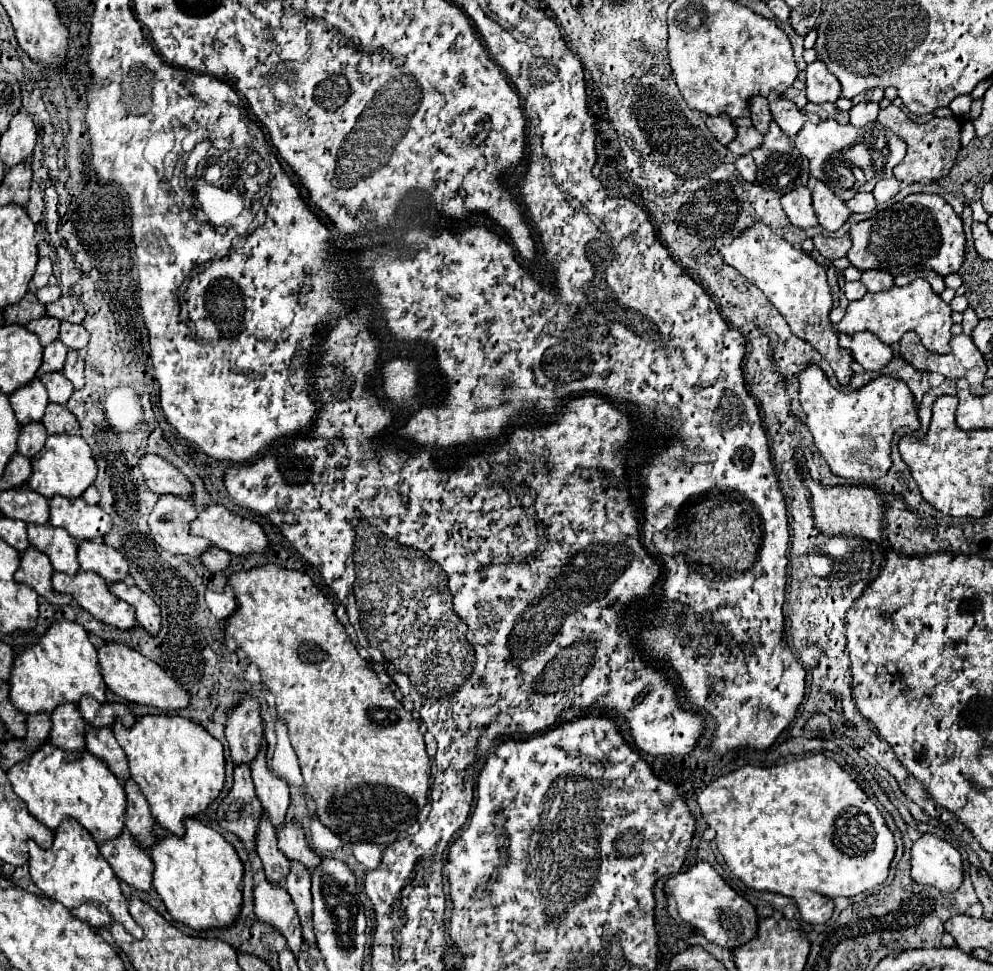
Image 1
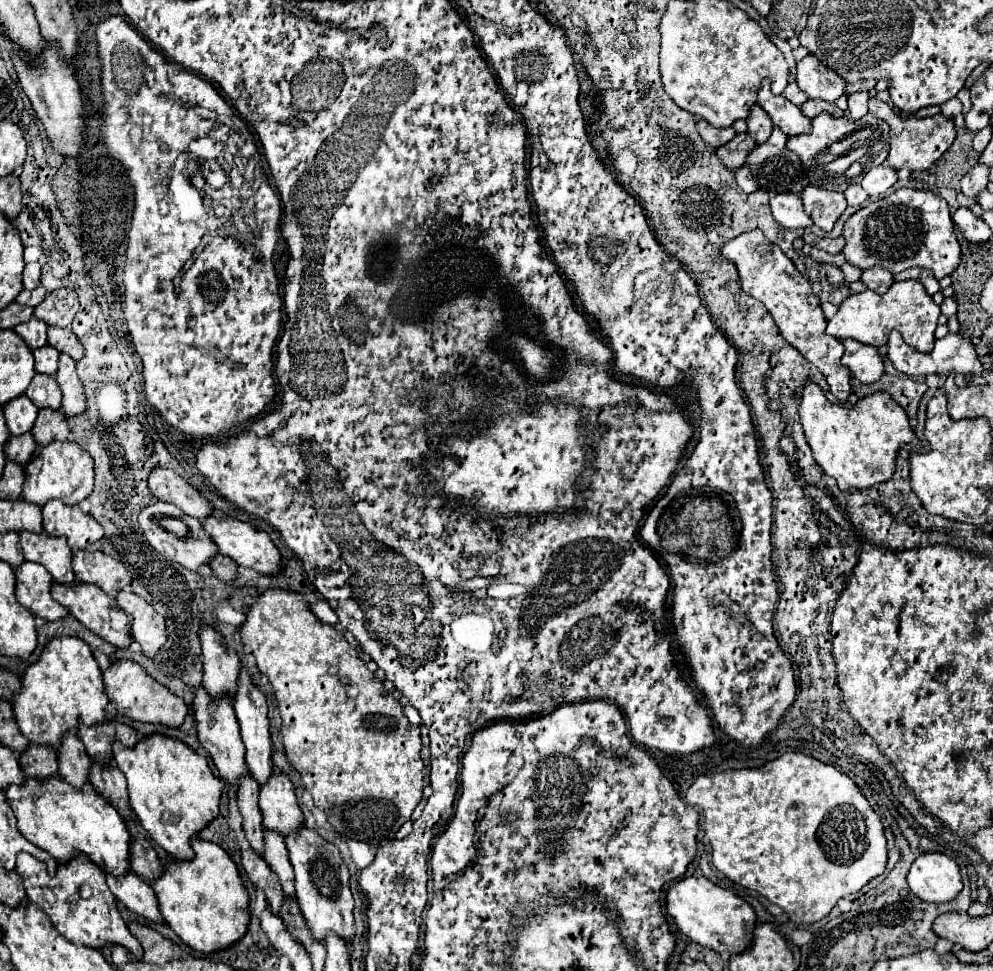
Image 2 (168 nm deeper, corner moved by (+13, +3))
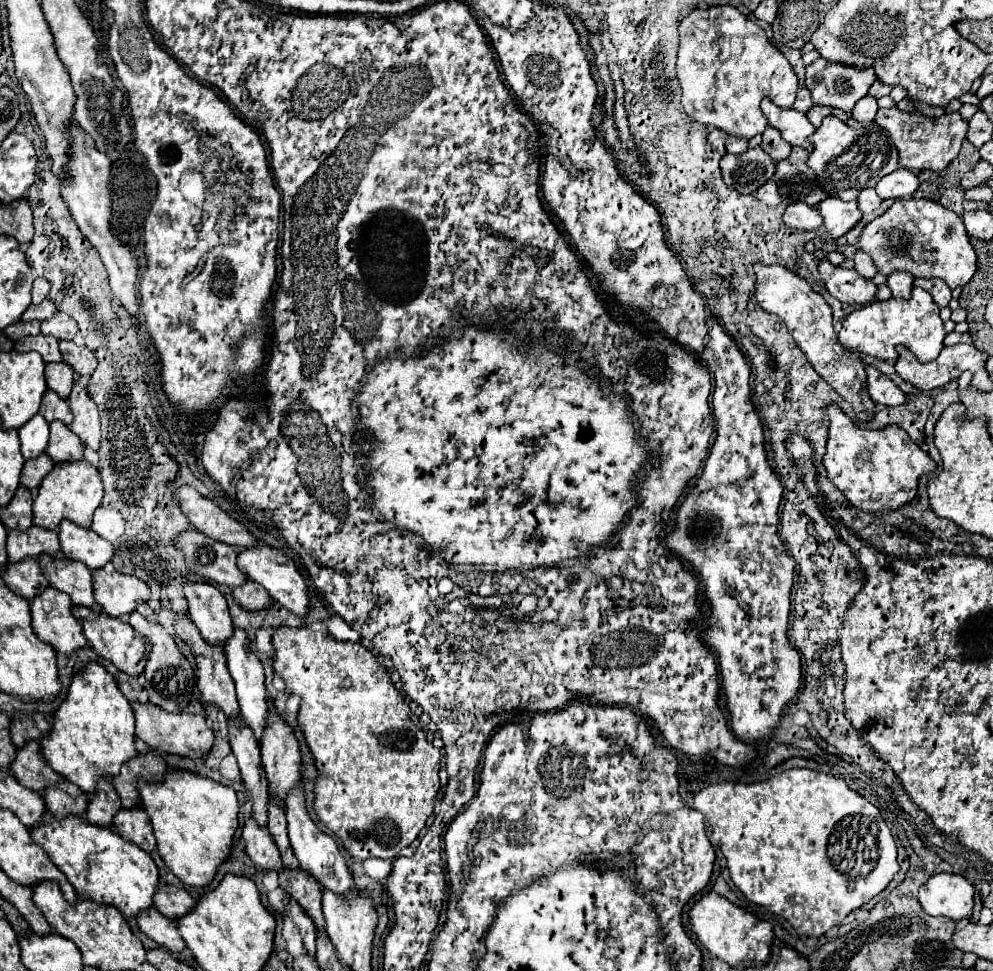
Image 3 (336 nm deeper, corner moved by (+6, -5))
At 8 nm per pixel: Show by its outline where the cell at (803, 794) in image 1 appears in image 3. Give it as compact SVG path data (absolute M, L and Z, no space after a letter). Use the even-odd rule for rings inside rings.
M789 768L769 780L755 783L743 782L721 782L721 784L711 784L707 788L703 788L695 800L693 806L705 816L707 826L711 828L711 838L713 842L721 848L723 856L727 858L727 868L731 874L731 880L735 882L735 886L755 904L765 906L767 910L771 910L773 914L783 916L797 932L799 936L807 938L807 936L823 936L829 928L839 926L841 920L855 908L861 908L863 904L867 904L873 896L877 896L881 890L887 888L887 884L893 880L893 876L899 872L899 864L897 864L897 846L895 840L881 816L881 812L861 794L853 792L845 780L835 778L831 774L823 774L823 772L815 772L809 768Z

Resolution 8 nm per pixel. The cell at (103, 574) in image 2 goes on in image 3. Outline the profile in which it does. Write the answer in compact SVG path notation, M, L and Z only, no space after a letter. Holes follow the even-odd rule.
M93 570L93 594L97 604L111 616L131 614L141 602L149 600L149 586L129 574Z

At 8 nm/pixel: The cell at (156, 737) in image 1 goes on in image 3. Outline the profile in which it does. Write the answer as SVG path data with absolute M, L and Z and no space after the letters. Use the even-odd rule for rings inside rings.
M169 770L161 782L137 780L141 806L149 814L157 850L173 874L189 886L207 886L217 866L229 856L237 830L239 802L235 790L189 770Z

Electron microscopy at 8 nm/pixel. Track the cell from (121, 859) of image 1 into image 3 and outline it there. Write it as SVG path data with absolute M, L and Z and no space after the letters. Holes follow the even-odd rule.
M155 906L141 910L137 914L137 924L139 924L141 932L147 934L157 944L161 944L173 952L181 952L185 948L185 942L181 940L179 932L177 932L177 924L171 918L165 918Z

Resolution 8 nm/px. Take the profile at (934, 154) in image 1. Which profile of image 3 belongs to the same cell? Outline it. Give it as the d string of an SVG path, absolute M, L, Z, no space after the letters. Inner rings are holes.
M879 108L875 122L891 134L891 138L899 150L899 164L911 172L945 170L949 166L949 162L959 156L961 144L967 134L967 122L961 118L959 112L945 114L941 118L925 118L919 112L907 114L897 108Z

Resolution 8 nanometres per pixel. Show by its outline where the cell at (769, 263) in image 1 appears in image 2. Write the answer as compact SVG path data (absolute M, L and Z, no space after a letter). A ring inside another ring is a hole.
M760 230L740 234L734 240L726 242L722 248L722 256L736 264L740 280L742 280L742 290L748 296L760 300L768 308L776 326L780 328L780 334L826 376L826 380L830 384L830 392L840 402L848 402L850 370L846 370L846 366L842 366L842 362L840 362L842 354L844 354L844 346L838 338L832 338L824 332L826 318L822 314L818 296L814 296L814 292L812 292L808 278L804 278L796 270L792 260L788 256L784 256L778 246L770 244L762 236Z

